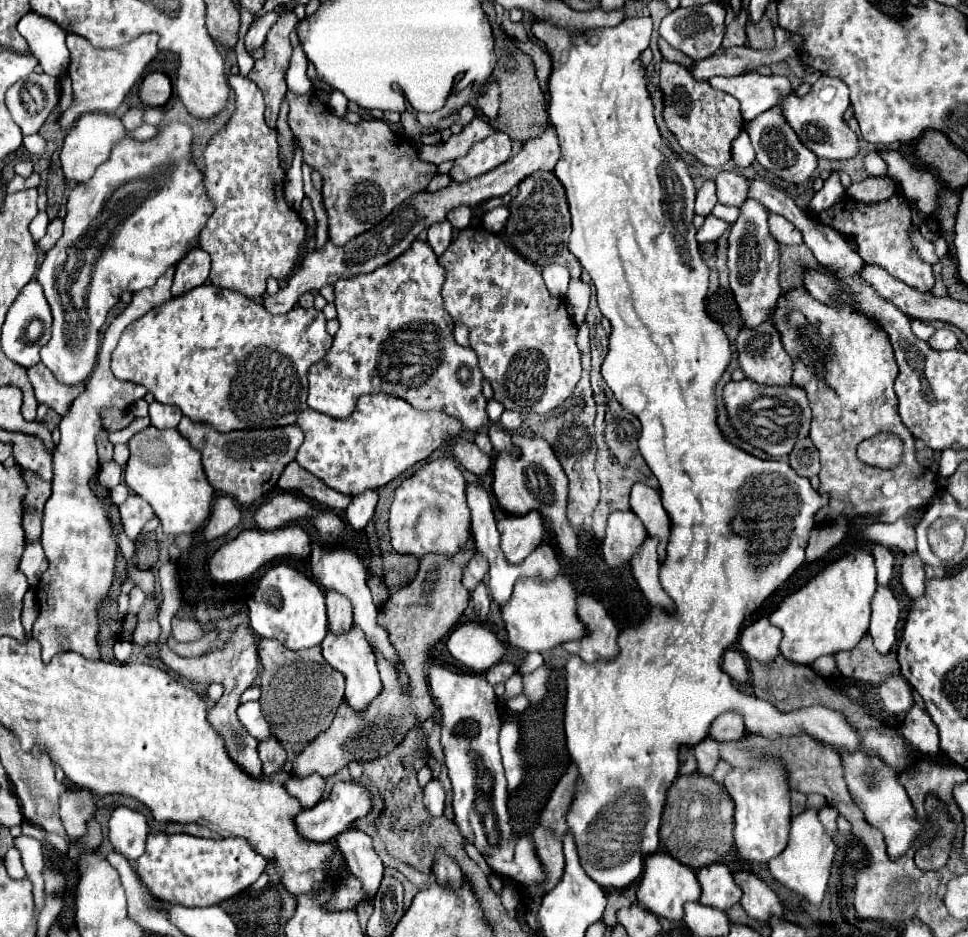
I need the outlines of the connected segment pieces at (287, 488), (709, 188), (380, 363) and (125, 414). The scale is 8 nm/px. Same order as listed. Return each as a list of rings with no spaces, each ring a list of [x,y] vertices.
[[[291,462],[283,470],[277,484],[283,492],[301,492],[305,498],[309,498],[329,510],[335,510],[335,512],[343,512],[351,502],[349,496],[335,492],[333,488],[323,484],[323,480],[319,480],[317,476],[313,476],[311,472],[301,468],[297,462]]]
[[[707,180],[697,191],[695,199],[695,213],[708,216],[717,203],[716,185],[713,180]]]
[[[415,240],[407,252],[377,268],[375,272],[339,280],[333,284],[339,330],[327,356],[309,368],[309,406],[333,418],[347,418],[361,394],[387,392],[407,400],[419,410],[441,410],[457,416],[471,432],[489,426],[485,396],[481,392],[481,370],[471,348],[463,348],[453,338],[453,320],[443,308],[443,268],[433,248],[425,240]]]
[[[109,408],[109,410],[103,410],[101,412],[101,420],[103,420],[103,428],[107,432],[117,432],[117,430],[123,430],[127,428],[131,422],[133,422],[133,414],[131,410],[123,410],[123,412],[117,412],[115,408]]]

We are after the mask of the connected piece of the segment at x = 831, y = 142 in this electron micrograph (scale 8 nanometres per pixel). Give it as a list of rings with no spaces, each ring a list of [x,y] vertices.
[[[819,76],[819,80],[811,86],[811,92],[803,98],[797,98],[791,94],[787,100],[781,102],[783,116],[791,124],[791,128],[797,132],[799,140],[807,144],[811,152],[815,152],[819,158],[827,160],[845,160],[853,158],[859,152],[859,140],[855,132],[843,122],[843,112],[849,106],[849,88],[831,76]]]

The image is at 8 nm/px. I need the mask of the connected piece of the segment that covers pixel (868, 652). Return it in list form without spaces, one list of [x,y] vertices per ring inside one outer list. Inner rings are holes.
[[[865,634],[853,650],[839,652],[835,654],[835,658],[839,664],[839,672],[843,672],[843,676],[855,678],[861,682],[881,684],[889,676],[899,674],[899,662],[897,662],[895,648],[887,654],[877,652],[869,634]]]

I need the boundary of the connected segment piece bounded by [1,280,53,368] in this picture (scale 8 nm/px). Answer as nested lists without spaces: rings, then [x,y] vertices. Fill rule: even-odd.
[[[31,280],[31,282],[23,288],[23,292],[19,294],[19,298],[13,302],[13,306],[11,306],[9,312],[7,312],[7,320],[5,320],[5,324],[3,324],[3,338],[1,338],[3,352],[5,352],[13,362],[23,364],[25,368],[37,364],[37,362],[39,362],[39,350],[41,350],[41,346],[47,344],[49,338],[51,338],[51,322],[53,322],[53,318],[51,318],[51,308],[49,308],[49,304],[47,304],[47,300],[45,300],[45,296],[43,296],[43,288],[41,288],[41,284],[39,284],[37,280]],[[33,318],[39,318],[39,320],[43,322],[43,334],[37,338],[37,342],[29,342],[29,340],[27,340],[27,334],[25,334],[25,332],[27,332],[27,326],[29,326],[29,322],[31,322]]]

